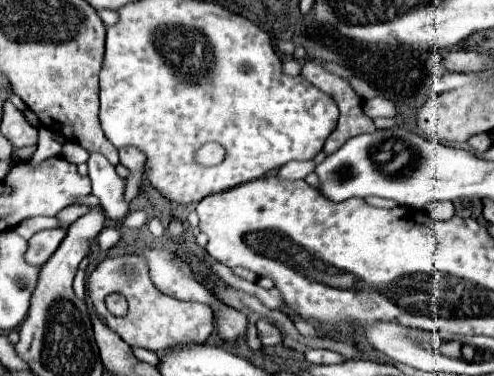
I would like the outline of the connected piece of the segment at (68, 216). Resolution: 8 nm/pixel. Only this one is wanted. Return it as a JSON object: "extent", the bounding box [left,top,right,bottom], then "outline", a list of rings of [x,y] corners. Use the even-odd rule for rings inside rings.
{"extent":[57,205,91,229],"outline":[[[71,205],[71,207],[65,207],[61,213],[57,213],[57,219],[61,221],[61,227],[67,229],[71,223],[75,223],[79,217],[83,217],[89,211],[91,211],[89,205]]]}

